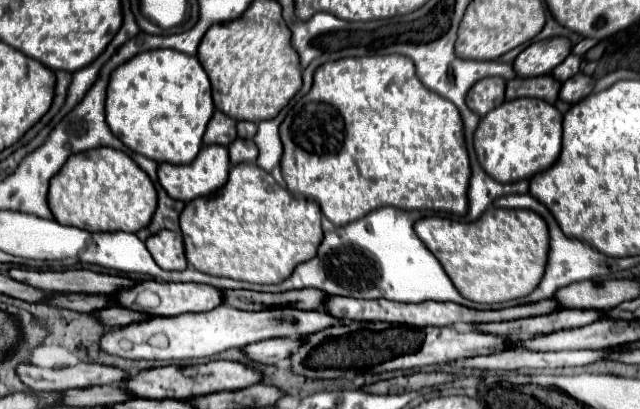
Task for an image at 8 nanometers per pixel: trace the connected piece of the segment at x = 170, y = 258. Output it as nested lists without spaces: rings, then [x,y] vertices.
[[[160,231],[158,235],[152,235],[146,239],[146,247],[162,269],[184,271],[188,267],[186,253],[184,253],[184,241],[180,233]]]

